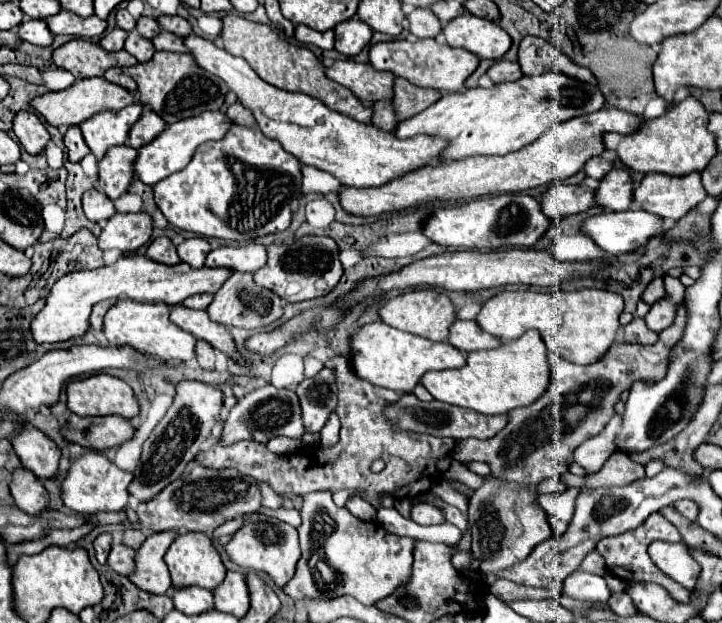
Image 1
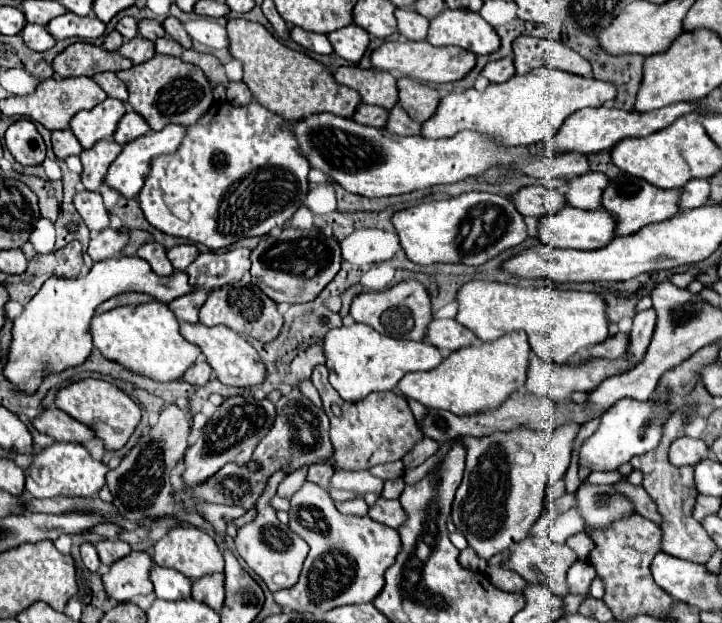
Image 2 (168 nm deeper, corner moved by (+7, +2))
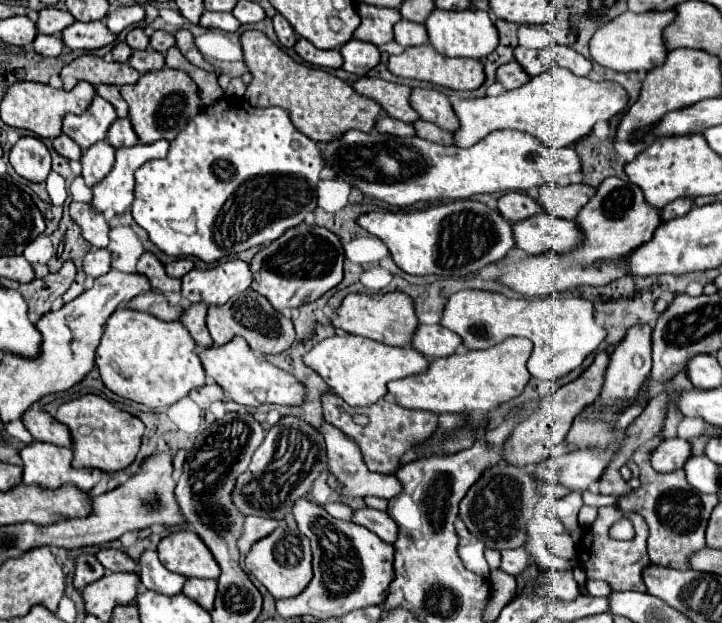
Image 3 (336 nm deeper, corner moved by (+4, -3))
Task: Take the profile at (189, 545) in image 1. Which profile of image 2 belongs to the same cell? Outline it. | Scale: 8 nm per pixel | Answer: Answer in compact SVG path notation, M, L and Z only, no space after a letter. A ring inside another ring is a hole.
M176 526L164 538L160 538L154 546L154 562L164 568L174 568L190 580L198 580L200 576L224 570L224 558L218 544L206 532L192 526Z

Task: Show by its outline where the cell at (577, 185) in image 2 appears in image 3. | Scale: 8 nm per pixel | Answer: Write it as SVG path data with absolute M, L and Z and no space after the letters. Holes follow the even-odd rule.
M543 185L539 189L539 203L543 211L559 219L575 219L583 205L593 197L595 189L589 185Z

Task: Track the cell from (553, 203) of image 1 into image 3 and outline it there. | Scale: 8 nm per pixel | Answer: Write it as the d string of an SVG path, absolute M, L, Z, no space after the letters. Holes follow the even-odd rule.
M513 191L513 193L505 193L505 195L499 197L497 211L505 221L517 223L517 221L523 221L531 215L537 215L541 211L541 207L539 207L537 201L533 201L525 193L515 193Z

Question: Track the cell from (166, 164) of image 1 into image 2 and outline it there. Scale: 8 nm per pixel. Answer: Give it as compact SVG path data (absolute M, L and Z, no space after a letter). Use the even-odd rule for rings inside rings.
M168 124L168 126L164 126L164 130L158 130L158 132L156 132L156 130L150 130L150 132L146 132L144 136L128 142L128 144L122 148L120 156L110 164L110 170L108 170L104 182L106 182L110 188L118 190L118 192L120 192L122 196L126 196L126 198L138 196L138 192L140 192L140 188L142 188L148 172L150 172L150 162L152 162L152 158L156 158L156 156L166 156L166 154L176 152L176 150L180 148L184 136L186 136L186 126L182 126L182 124Z

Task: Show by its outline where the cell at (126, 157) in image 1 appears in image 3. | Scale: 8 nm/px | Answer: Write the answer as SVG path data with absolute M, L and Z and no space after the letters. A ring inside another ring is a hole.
M99 141L91 145L87 151L83 151L81 177L85 179L85 185L93 187L95 183L99 183L111 171L113 163L115 163L115 149L107 145L107 141Z

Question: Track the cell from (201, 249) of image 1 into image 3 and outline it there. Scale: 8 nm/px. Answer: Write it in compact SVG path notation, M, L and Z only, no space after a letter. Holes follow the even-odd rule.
M177 259L177 261L173 261L173 263L169 263L169 265L165 265L165 271L167 271L167 275L169 277L183 277L185 273L189 273L193 269L193 261L191 259Z

